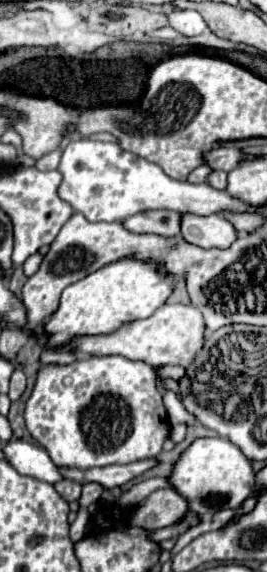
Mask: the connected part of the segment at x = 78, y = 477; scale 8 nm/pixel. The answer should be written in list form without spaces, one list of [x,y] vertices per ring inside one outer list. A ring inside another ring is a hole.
[[[153,458],[147,460],[139,460],[139,462],[131,462],[131,464],[115,464],[109,468],[91,468],[89,472],[77,472],[77,470],[69,470],[69,468],[61,468],[61,474],[69,480],[75,482],[99,482],[105,488],[113,488],[113,486],[123,486],[127,482],[131,482],[133,478],[141,476],[143,472],[155,468],[159,462]]]

